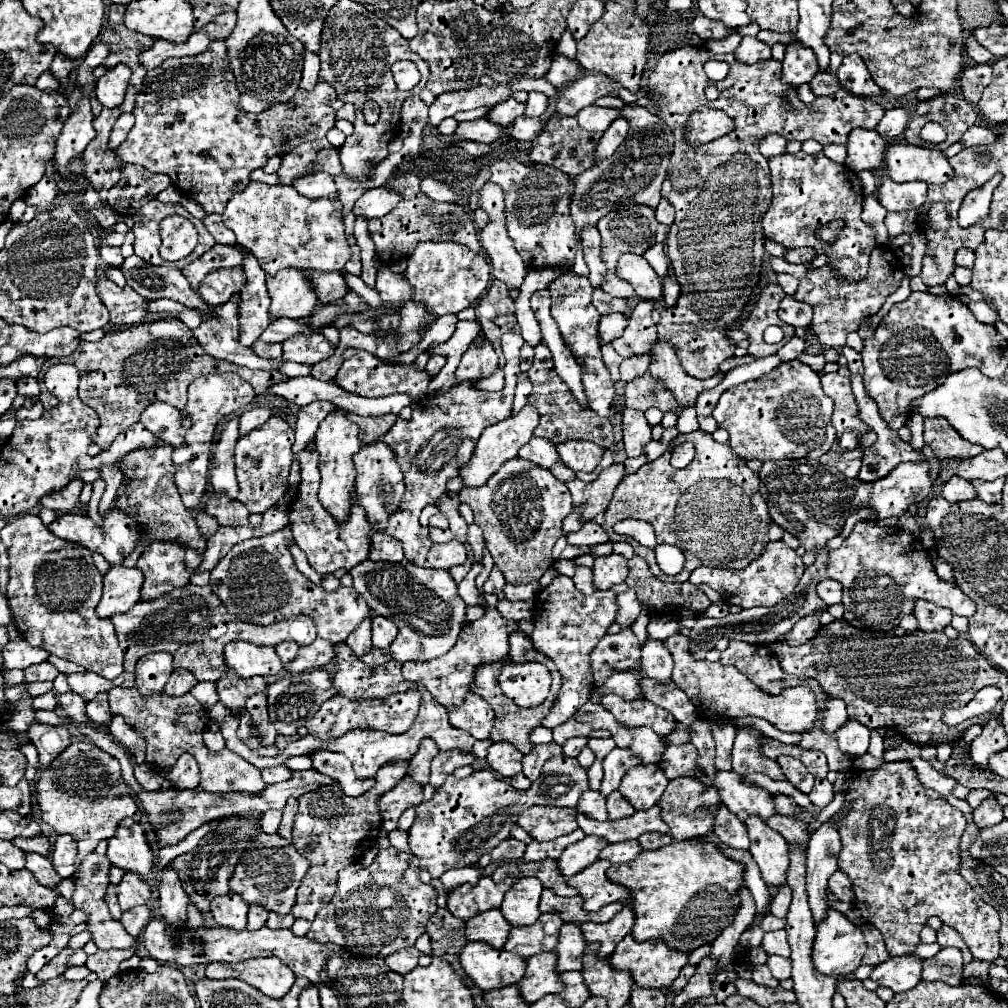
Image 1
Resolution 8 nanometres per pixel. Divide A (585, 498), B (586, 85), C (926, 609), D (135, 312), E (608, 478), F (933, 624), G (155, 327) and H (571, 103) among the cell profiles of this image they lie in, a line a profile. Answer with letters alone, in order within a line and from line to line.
A E
B H
C F
D
G

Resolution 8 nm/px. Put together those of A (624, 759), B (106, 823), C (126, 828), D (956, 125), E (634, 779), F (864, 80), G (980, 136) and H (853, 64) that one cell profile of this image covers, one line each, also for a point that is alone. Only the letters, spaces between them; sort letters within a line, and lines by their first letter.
A
B
C
D
E
F H
G

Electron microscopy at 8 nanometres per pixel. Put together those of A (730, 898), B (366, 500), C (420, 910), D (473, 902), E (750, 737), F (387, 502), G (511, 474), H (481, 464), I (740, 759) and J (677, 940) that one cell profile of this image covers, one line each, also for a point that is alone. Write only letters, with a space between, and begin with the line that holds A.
A J
B F
C
D
E I
G
H

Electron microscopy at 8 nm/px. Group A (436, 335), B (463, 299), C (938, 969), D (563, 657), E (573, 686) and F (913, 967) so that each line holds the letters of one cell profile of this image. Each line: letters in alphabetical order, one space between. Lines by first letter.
A
B
C
D E
F

